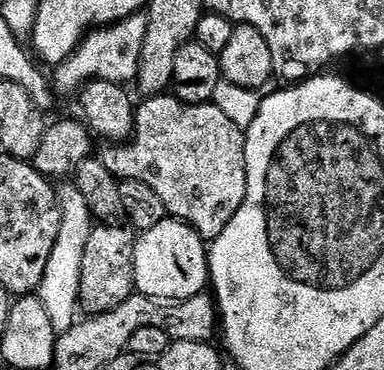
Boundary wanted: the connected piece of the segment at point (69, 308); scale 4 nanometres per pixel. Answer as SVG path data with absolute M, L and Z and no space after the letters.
M65 184L69 186L60 187L59 197L61 200L61 223L59 224L59 240L55 240L55 248L51 248L51 260L47 260L47 272L43 272L43 280L41 281L39 287L39 296L43 300L43 306L47 308L47 316L51 316L51 328L55 328L57 335L67 332L73 326L75 319L79 314L79 268L81 267L81 261L83 260L83 252L87 248L87 238L91 236L95 225L95 219L92 214L90 214L87 208L87 200L83 200L83 196L77 191L76 185Z

